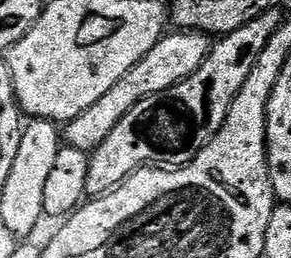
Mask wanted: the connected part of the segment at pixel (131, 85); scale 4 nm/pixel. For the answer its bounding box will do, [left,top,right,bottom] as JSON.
[64,30,211,152]

